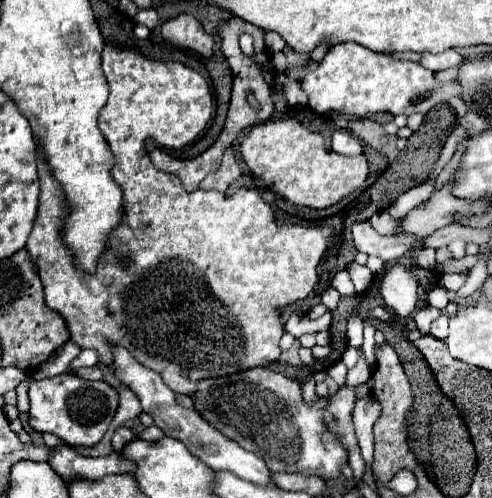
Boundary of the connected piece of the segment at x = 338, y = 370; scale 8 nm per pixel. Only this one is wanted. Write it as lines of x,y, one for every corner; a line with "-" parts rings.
341,360
335,362
333,366
329,366
329,376
337,382
337,386
345,384
345,374
347,374
347,368
345,368
345,364

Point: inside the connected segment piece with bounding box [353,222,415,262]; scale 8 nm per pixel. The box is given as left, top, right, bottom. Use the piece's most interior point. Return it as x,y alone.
366,239

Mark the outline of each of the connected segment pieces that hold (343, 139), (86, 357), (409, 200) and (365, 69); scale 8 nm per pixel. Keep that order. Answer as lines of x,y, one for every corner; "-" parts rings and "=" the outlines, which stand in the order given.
335,130
333,132
333,150
345,156
355,156
363,152
363,146
359,142
357,136
353,136
351,132
345,130
=
81,350
81,354
71,362
71,368
83,368
83,366
95,366
97,364
97,352
95,350
=
425,182
425,184
419,184
415,188
407,190
405,194
401,194
397,198
397,202
393,202
393,206
389,208
389,214
393,218
403,218
409,210
417,208
421,202
425,202
433,194
433,186
435,186
435,182
=
355,42
333,46
321,64
305,76
301,88
307,92
309,106
315,112
323,114
327,110
337,110
351,116
365,116
375,112
391,112
393,116
427,114
433,106
447,102
453,96
463,96
463,86
457,78
449,82
437,82
435,72
421,64
391,58

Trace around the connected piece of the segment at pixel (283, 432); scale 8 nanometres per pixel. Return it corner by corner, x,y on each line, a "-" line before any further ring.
253,368
227,378
201,380
193,402
207,422
241,448
261,456
269,470
315,474
329,480
341,476
339,466
347,462
347,452
321,422
327,398
321,398
317,404
305,404
297,380
289,380
269,368

